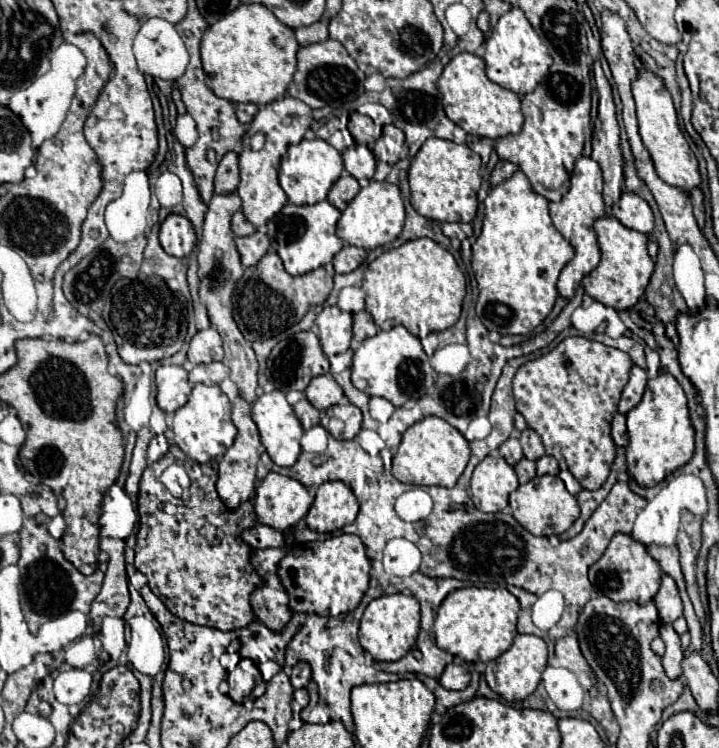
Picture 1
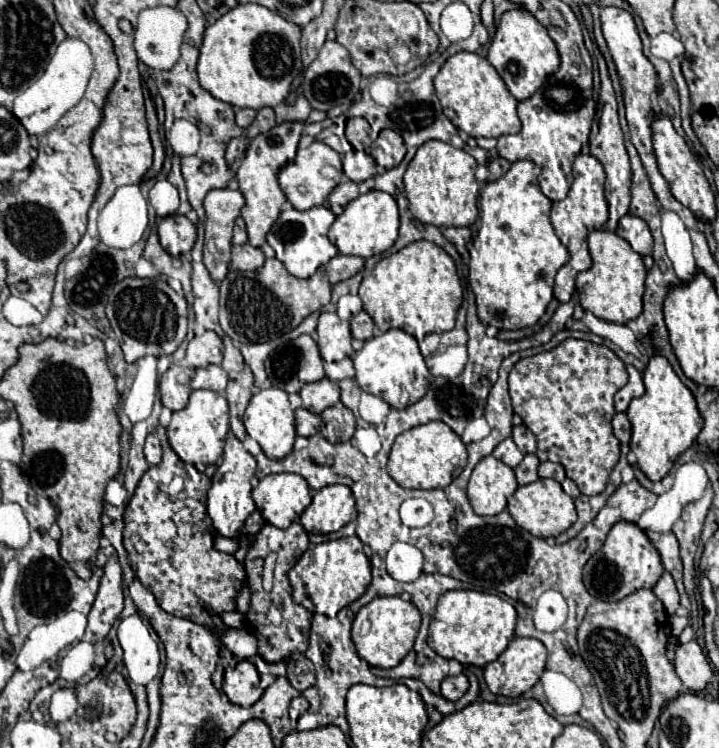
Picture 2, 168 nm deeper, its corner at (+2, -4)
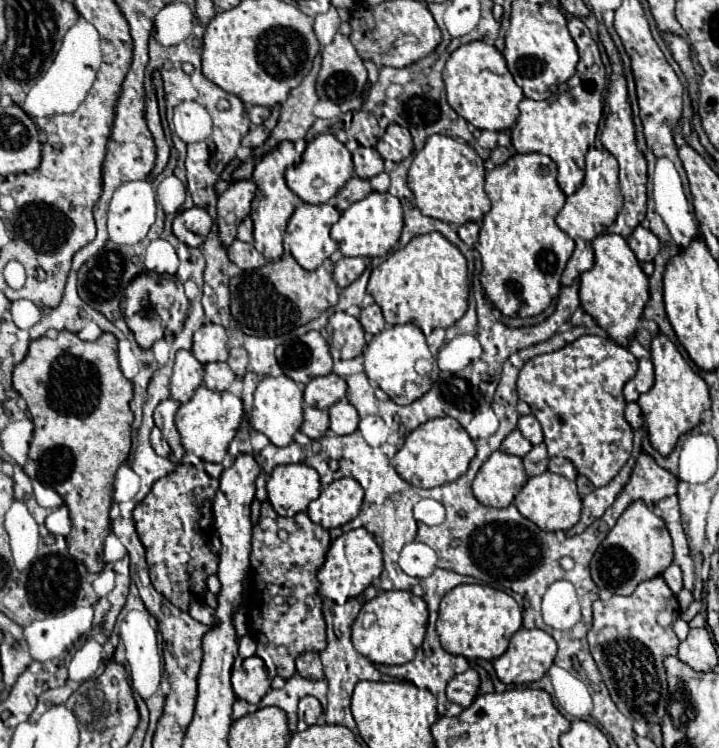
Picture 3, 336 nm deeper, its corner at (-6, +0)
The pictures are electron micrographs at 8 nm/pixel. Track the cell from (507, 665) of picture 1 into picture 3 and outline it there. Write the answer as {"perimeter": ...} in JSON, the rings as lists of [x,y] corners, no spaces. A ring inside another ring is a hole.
{"perimeter":[[[518,629],[510,647],[494,661],[496,675],[506,685],[534,683],[550,669],[556,657],[556,641],[542,629]]]}

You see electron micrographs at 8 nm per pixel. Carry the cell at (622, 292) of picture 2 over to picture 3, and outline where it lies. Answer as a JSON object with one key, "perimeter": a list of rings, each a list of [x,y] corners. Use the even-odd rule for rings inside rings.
{"perimeter":[[[616,233],[598,235],[592,241],[594,247],[594,267],[580,275],[580,301],[586,313],[590,313],[602,329],[618,343],[626,345],[628,337],[636,333],[642,311],[650,299],[648,275],[642,271],[640,261],[628,247],[626,239]]]}

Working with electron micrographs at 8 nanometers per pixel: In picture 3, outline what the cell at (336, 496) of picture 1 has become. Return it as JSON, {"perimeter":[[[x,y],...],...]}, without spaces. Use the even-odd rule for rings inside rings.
{"perimeter":[[[338,479],[322,489],[320,497],[308,505],[308,517],[324,527],[334,529],[352,521],[362,507],[364,491],[354,479]]]}

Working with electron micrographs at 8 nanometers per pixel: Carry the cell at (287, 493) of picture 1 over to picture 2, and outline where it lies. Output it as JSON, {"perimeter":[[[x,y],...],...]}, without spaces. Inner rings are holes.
{"perimeter":[[[272,473],[258,481],[252,497],[266,523],[286,529],[310,505],[312,491],[304,477],[296,473]]]}

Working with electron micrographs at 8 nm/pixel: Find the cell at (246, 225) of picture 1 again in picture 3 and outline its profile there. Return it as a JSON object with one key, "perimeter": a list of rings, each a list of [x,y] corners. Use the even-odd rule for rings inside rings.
{"perimeter":[[[244,217],[242,223],[238,225],[238,239],[240,241],[246,241],[246,243],[252,243],[252,219],[250,217]]]}

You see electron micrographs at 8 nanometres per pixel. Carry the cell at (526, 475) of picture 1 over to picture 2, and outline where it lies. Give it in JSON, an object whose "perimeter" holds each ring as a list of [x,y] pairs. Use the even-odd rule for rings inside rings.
{"perimeter":[[[526,455],[522,459],[522,463],[514,469],[518,485],[526,485],[526,483],[536,481],[538,479],[538,465],[540,465],[540,461],[536,455]]]}

